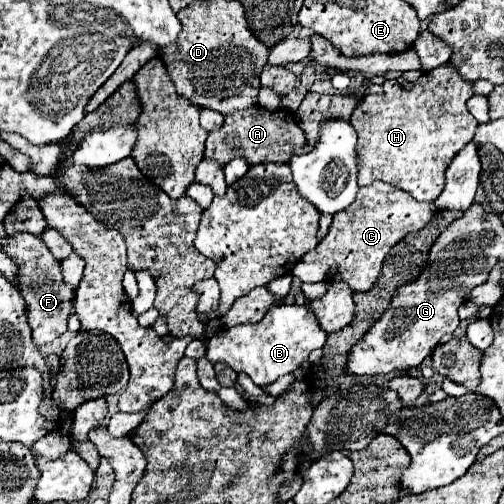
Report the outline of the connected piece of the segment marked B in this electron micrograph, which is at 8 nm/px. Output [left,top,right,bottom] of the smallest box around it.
[206,275,326,385]

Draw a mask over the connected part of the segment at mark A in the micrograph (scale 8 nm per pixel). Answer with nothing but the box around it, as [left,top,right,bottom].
[206,107,306,167]

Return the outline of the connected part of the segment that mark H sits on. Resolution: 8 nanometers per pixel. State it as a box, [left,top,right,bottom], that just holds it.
[350,65,476,203]

